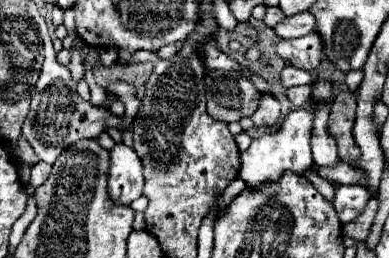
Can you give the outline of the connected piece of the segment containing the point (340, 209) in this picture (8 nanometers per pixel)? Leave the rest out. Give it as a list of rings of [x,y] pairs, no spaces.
[[[341,185],[335,189],[333,207],[335,207],[337,215],[341,217],[341,223],[349,223],[365,209],[367,201],[369,201],[369,193],[365,187]]]

